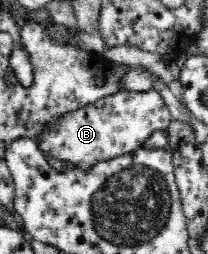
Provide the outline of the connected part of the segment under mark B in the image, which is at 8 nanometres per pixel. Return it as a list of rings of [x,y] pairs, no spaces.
[[[124,89],[100,99],[99,102],[64,115],[58,127],[55,128],[57,130],[47,132],[38,146],[44,153],[70,159],[76,165],[87,168],[97,159],[110,159],[112,156],[140,148],[141,143],[152,131],[167,130],[172,120],[170,109],[158,90],[130,91]]]

